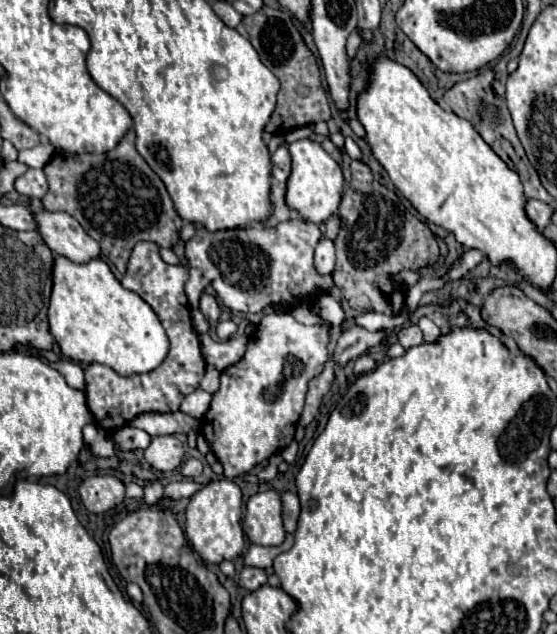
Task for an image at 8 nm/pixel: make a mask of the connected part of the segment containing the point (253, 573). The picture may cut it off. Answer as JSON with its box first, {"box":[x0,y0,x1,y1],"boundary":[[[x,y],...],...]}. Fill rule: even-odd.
{"box":[239,567,267,591],"boundary":[[[243,567],[243,571],[239,573],[239,587],[247,591],[255,591],[265,583],[267,583],[267,575],[259,567]]]}

